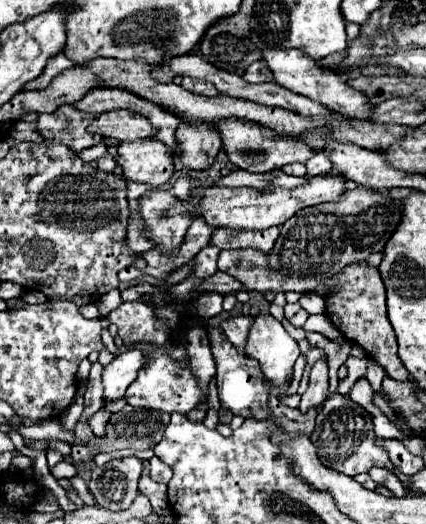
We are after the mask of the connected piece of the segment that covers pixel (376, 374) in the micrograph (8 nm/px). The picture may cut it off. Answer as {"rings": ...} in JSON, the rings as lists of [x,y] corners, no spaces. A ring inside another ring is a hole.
{"rings":[[[369,360],[369,364],[367,364],[367,380],[373,386],[373,390],[379,392],[381,396],[383,396],[383,392],[381,392],[381,380],[383,378],[385,378],[385,370],[379,364],[375,364],[375,360]]]}

